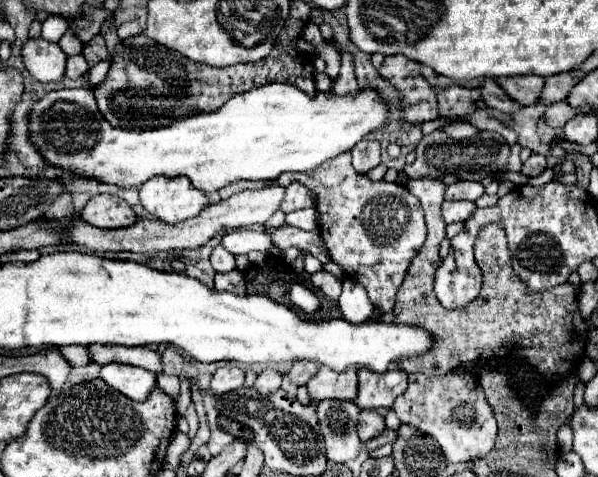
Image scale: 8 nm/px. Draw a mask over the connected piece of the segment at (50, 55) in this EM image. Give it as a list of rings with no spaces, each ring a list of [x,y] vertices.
[[[28,39],[22,49],[22,59],[34,79],[48,83],[60,81],[64,77],[68,57],[58,43],[50,43],[44,39]]]

